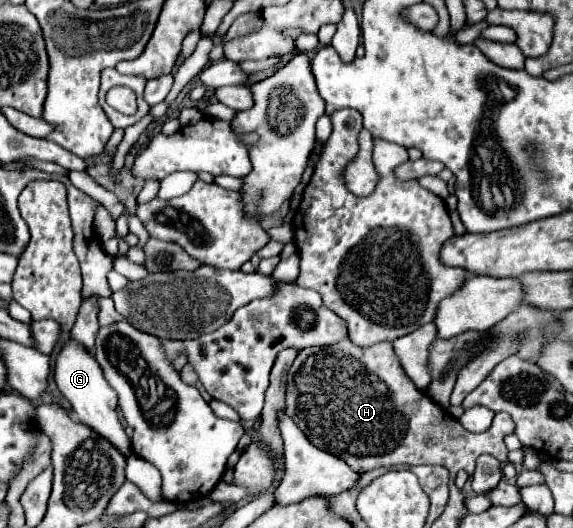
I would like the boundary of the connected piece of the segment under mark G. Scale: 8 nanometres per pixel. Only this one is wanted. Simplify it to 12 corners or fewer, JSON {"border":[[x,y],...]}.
{"border":[[61,347],[53,377],[77,419],[123,455],[117,395],[93,353]]}

